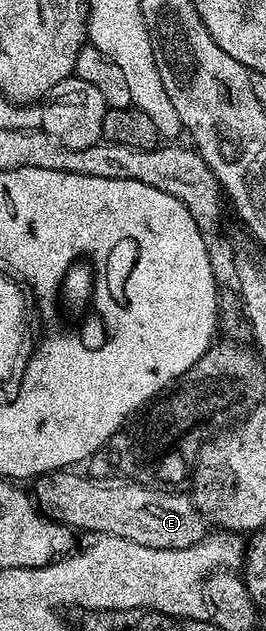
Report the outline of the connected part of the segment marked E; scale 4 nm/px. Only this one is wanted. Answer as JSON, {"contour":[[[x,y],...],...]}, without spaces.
{"contour":[[[77,470],[48,472],[46,476],[36,477],[33,486],[32,495],[42,512],[74,529],[86,528],[93,532],[89,534],[118,536],[152,548],[186,548],[198,544],[207,535],[207,521],[186,493],[184,496],[181,492],[168,492],[165,488],[148,488],[145,484],[136,484],[121,476],[80,476]]]}

